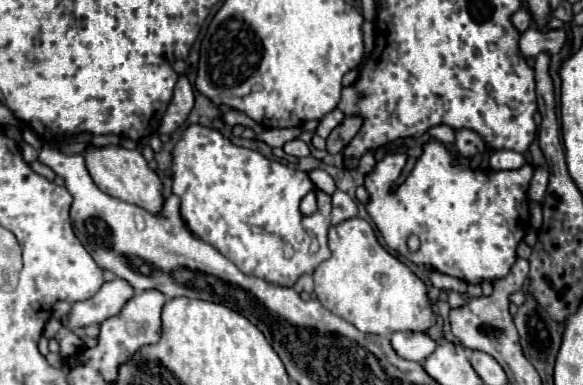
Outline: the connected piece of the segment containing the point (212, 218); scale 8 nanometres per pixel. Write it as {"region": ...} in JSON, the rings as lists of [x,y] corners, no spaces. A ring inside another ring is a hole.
{"region":[[[189,125],[183,131],[175,147],[173,159],[173,193],[181,197],[181,215],[187,219],[187,225],[199,239],[213,245],[223,253],[231,263],[235,263],[243,273],[255,275],[259,279],[293,287],[303,273],[313,273],[315,267],[325,261],[331,253],[327,247],[327,231],[331,219],[331,197],[315,189],[317,211],[315,219],[311,217],[311,233],[303,225],[303,213],[299,211],[301,199],[313,191],[305,171],[289,169],[277,161],[269,161],[257,151],[231,145],[219,131],[207,129],[203,125]]]}

